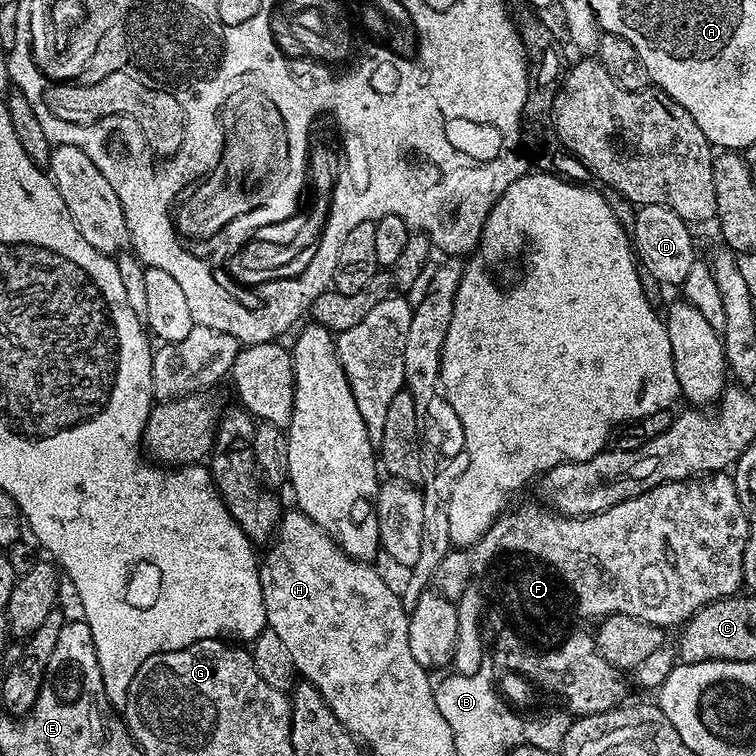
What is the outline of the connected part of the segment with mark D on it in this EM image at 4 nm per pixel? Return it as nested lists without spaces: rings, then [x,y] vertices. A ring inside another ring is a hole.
[[[641,204],[636,209],[634,226],[630,229],[630,239],[634,255],[662,286],[668,284],[683,285],[686,274],[690,274],[690,266],[698,263],[696,244],[692,241],[693,229],[689,221],[683,220],[674,210],[661,204]]]

